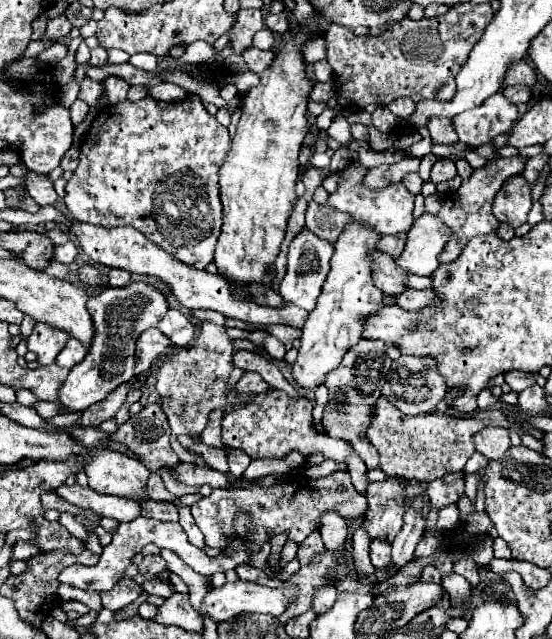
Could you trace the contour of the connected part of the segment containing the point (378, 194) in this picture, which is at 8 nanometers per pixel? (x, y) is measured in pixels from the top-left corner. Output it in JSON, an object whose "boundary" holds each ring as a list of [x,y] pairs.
{"boundary":[[[353,163],[347,169],[343,169],[339,189],[335,193],[331,193],[329,205],[339,209],[339,211],[349,213],[355,219],[361,219],[361,221],[369,223],[381,235],[409,231],[411,225],[413,225],[413,207],[415,207],[413,201],[415,201],[415,195],[403,183],[395,183],[395,185],[389,185],[389,187],[379,189],[379,191],[367,189],[363,185],[363,175],[365,173],[367,173],[367,169],[363,165],[359,165],[359,163]]]}

